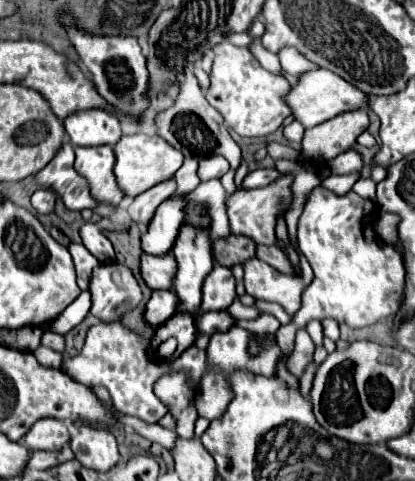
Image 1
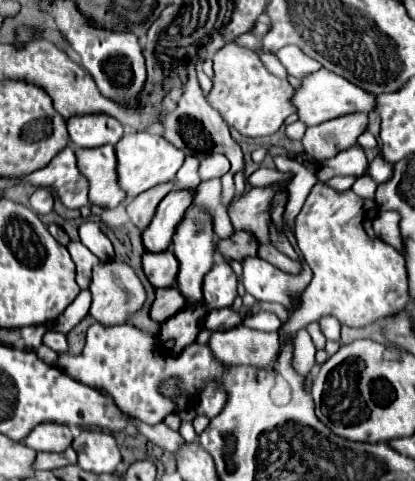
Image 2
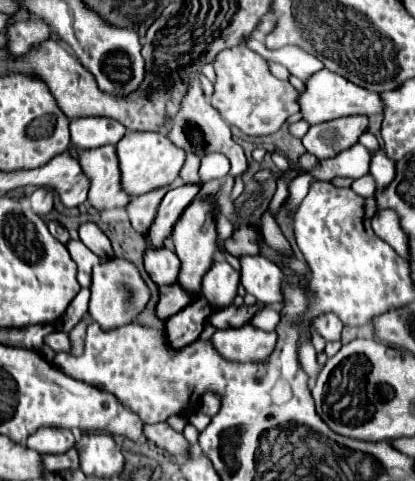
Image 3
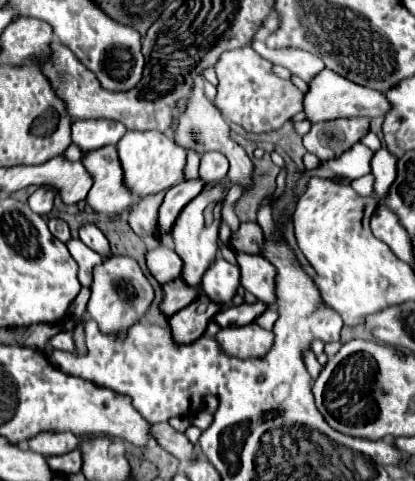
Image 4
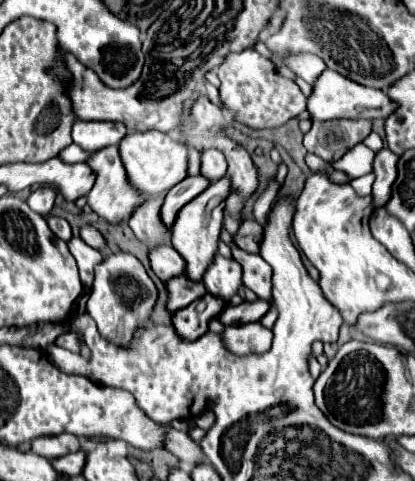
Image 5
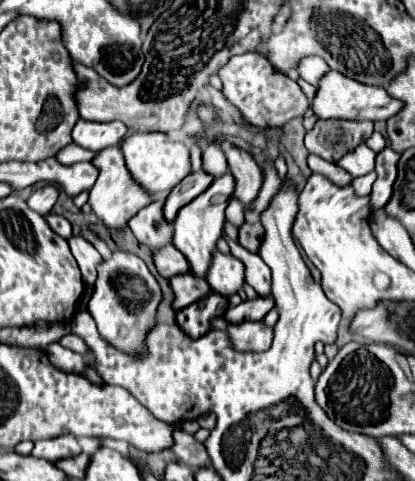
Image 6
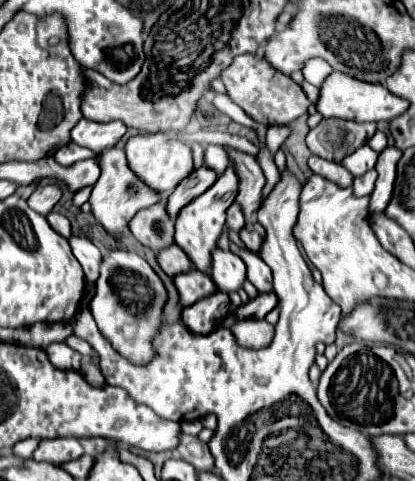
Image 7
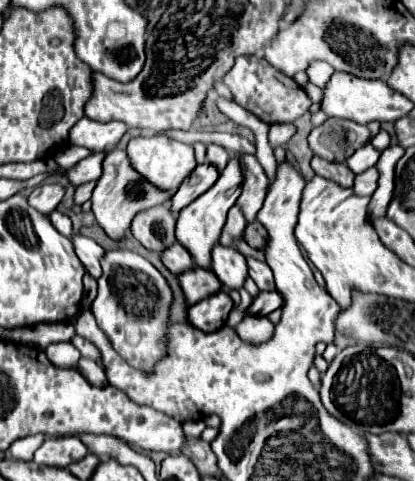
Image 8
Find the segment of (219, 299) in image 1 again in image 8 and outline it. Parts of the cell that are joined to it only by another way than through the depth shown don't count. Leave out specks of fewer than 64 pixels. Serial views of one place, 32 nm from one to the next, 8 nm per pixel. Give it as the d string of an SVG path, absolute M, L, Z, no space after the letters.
M216 244L212 248L212 270L224 284L224 292L228 292L230 288L240 290L248 276L246 258L238 252L236 246Z

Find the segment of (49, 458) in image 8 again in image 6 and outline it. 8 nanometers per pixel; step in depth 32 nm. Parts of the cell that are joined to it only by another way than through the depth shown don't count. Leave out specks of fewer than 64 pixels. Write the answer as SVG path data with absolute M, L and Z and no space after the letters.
M58 436L58 438L52 438L52 440L36 442L32 456L44 458L44 460L54 464L54 462L60 462L64 458L78 456L80 452L82 452L82 448L80 448L80 444L74 436Z

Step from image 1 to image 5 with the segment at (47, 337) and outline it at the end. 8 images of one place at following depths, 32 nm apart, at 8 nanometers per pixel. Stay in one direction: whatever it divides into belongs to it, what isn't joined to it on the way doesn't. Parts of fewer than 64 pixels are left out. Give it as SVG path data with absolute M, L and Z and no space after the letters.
M66 332L66 334L62 334L62 336L56 340L56 344L60 344L60 346L66 348L66 350L80 352L80 340L78 340L78 336L76 336L74 332Z

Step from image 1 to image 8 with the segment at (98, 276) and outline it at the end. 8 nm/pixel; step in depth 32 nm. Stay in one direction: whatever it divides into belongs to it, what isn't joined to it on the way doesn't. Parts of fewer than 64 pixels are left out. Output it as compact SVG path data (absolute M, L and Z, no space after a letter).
M112 250L106 252L102 260L102 276L98 278L98 296L92 304L92 314L104 334L110 338L114 350L132 366L142 372L152 372L152 368L164 358L166 354L166 334L170 322L170 306L172 306L172 290L166 278L140 254L130 250Z

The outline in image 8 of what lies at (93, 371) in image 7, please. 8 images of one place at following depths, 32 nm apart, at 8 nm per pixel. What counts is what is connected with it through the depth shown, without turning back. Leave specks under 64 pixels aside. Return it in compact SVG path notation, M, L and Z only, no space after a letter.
M88 358L78 360L78 370L92 386L108 386L108 378L104 374L104 368L98 362L92 362Z

